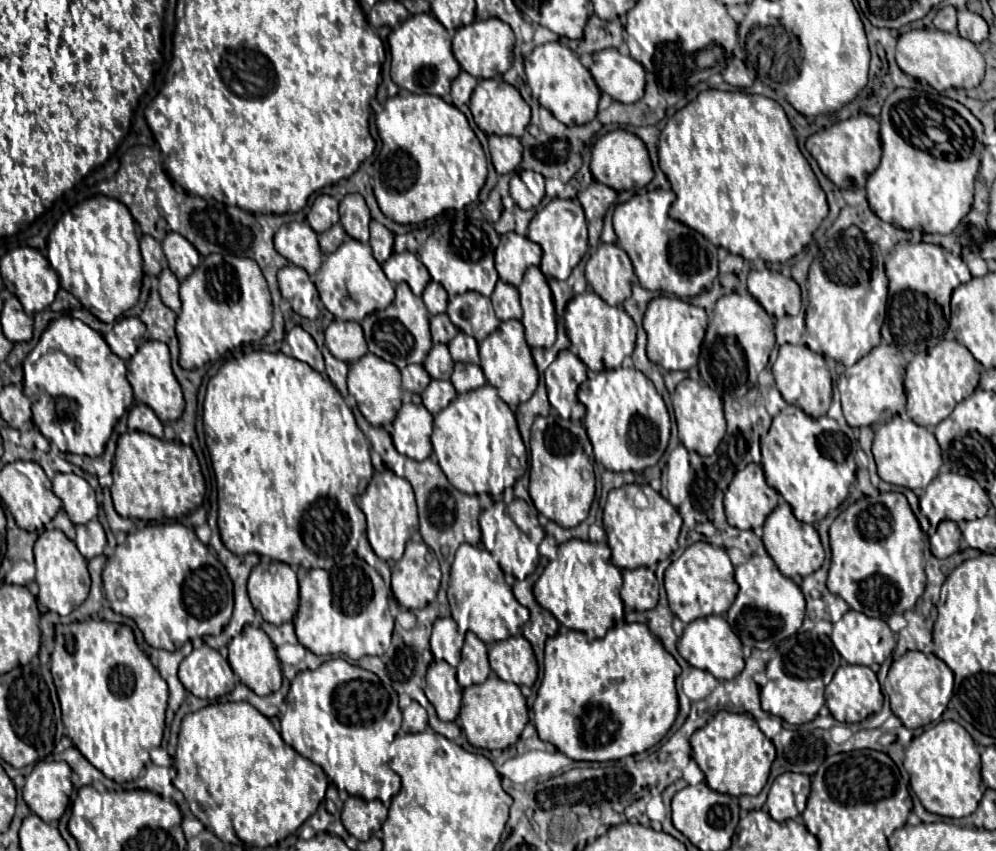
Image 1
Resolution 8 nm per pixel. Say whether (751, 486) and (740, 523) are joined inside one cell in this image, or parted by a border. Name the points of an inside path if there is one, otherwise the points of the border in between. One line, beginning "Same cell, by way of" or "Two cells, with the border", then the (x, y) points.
Same cell, by way of (744, 500)

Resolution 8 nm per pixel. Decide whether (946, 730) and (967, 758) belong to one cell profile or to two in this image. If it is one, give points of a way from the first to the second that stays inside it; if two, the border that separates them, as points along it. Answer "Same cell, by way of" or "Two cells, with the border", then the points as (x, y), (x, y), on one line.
Same cell, by way of (960, 741), (969, 743)

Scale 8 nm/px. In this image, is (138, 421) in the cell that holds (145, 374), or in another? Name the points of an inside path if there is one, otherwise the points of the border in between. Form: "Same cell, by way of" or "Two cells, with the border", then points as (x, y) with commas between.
Two cells, with the border (135, 403), (148, 405), (151, 409), (153, 409), (155, 415), (157, 415), (157, 417), (165, 425)

